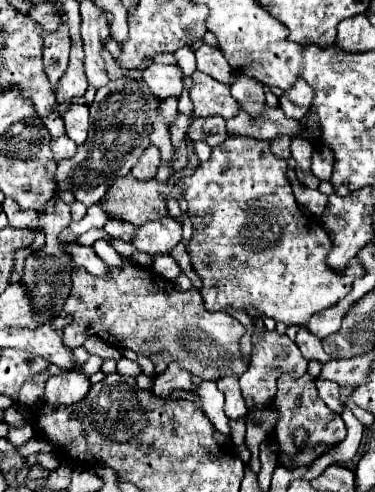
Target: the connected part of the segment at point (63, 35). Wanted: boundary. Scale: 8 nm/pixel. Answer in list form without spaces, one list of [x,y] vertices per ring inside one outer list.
[[[62,22],[54,32],[42,30],[42,40],[44,40],[44,70],[52,88],[56,90],[60,78],[68,68],[68,54],[72,42],[68,26]]]

